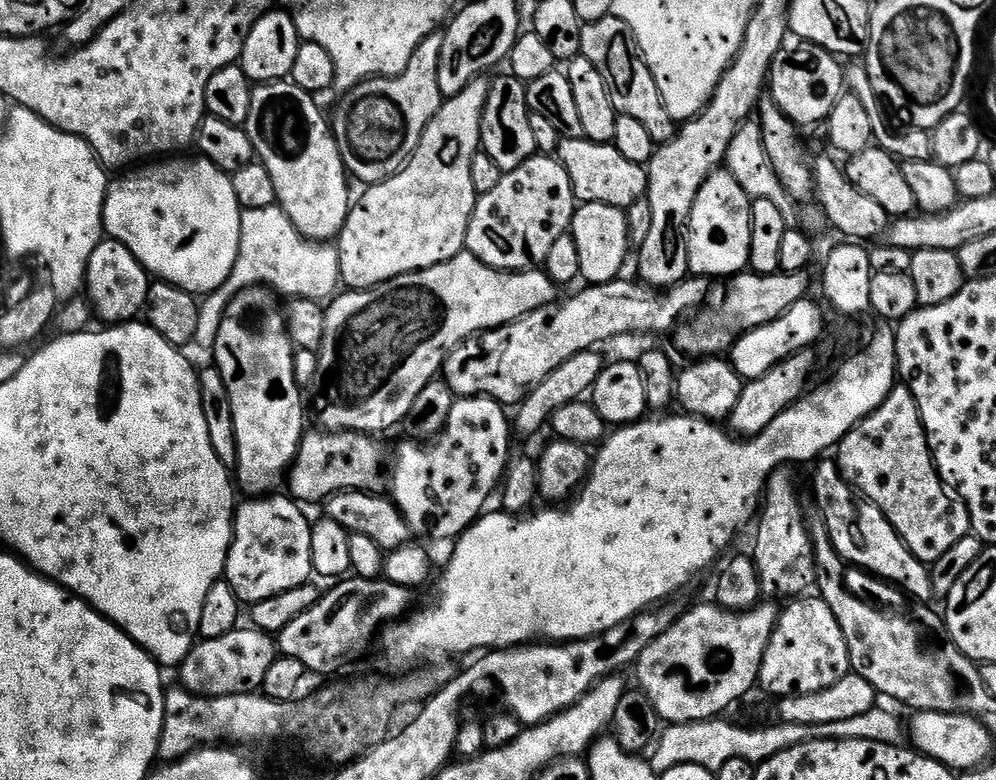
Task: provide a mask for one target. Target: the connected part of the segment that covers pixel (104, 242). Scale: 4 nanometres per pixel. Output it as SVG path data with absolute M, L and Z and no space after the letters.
M111 238L101 239L100 245L90 254L88 269L84 275L87 295L94 305L94 312L109 325L132 322L145 311L148 303L150 274L134 258L134 254L122 242Z

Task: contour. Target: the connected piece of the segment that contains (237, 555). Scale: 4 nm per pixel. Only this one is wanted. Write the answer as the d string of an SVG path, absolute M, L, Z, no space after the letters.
M265 494L259 498L248 498L248 501L237 507L232 529L232 545L228 551L228 561L224 567L223 579L234 590L241 602L251 606L266 598L274 598L278 594L286 594L286 590L294 590L294 586L302 586L313 579L312 571L312 524L304 517L299 503L291 495Z

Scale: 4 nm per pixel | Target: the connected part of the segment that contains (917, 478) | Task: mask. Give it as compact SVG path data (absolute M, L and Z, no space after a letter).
M894 387L880 408L844 436L838 452L840 475L863 499L885 515L910 554L923 564L936 564L950 546L970 535L972 523L968 507L959 498L953 499L940 481L918 402L914 402L914 394L909 388Z

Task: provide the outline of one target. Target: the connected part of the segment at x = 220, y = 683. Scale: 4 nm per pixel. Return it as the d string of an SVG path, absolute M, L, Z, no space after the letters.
M255 626L237 627L230 634L222 634L222 638L200 640L190 650L178 672L183 687L199 696L237 696L243 692L255 693L263 689L266 670L276 660L278 644L269 633L260 631Z

